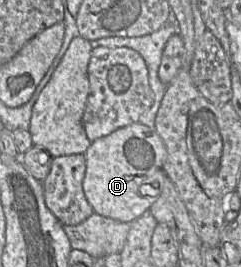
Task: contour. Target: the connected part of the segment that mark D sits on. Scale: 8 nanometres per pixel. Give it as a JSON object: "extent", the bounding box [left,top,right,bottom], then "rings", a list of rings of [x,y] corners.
{"extent":[83,122,166,223],"rings":[[[139,122],[121,127],[111,134],[91,142],[84,153],[86,172],[83,180],[83,191],[92,206],[94,213],[115,219],[120,222],[131,223],[145,214],[157,199],[160,192],[155,189],[153,181],[160,179],[161,184],[166,174],[163,170],[166,149],[162,139],[150,128]]]}

